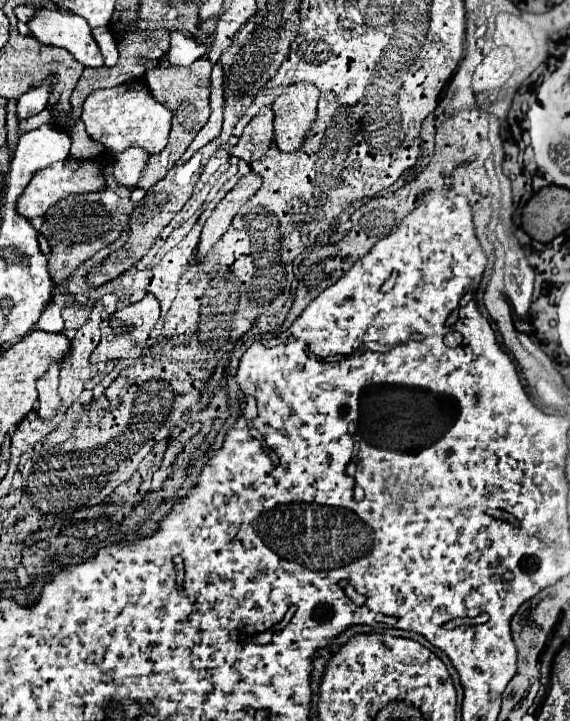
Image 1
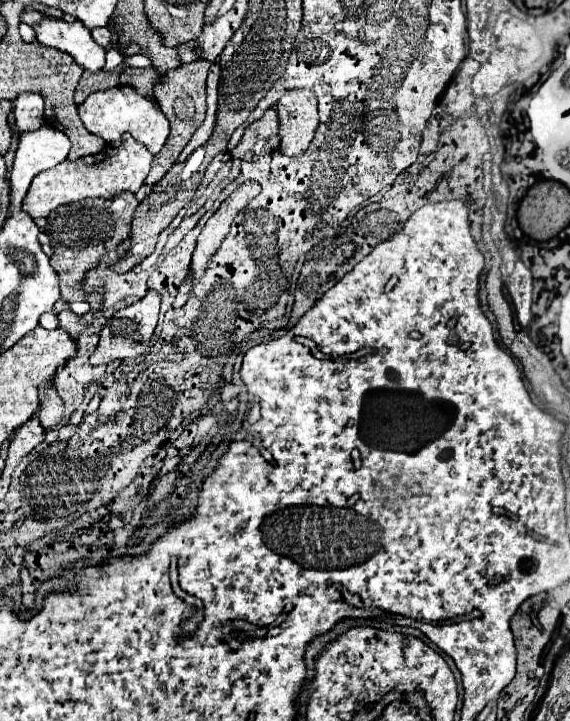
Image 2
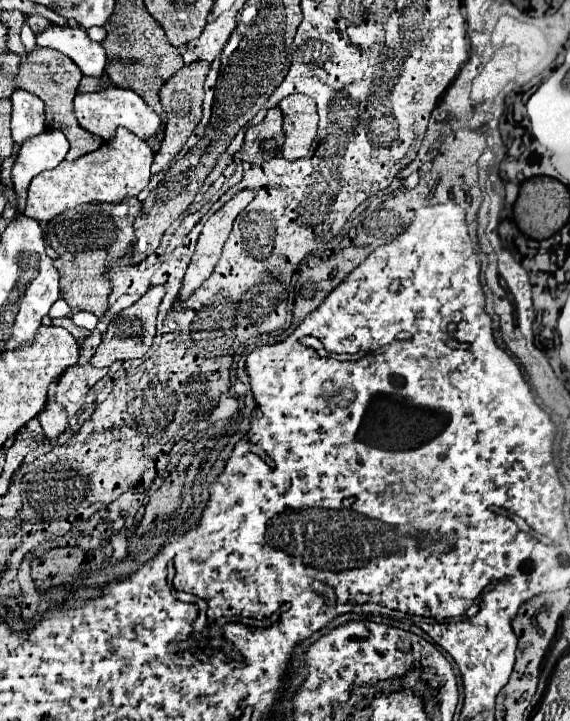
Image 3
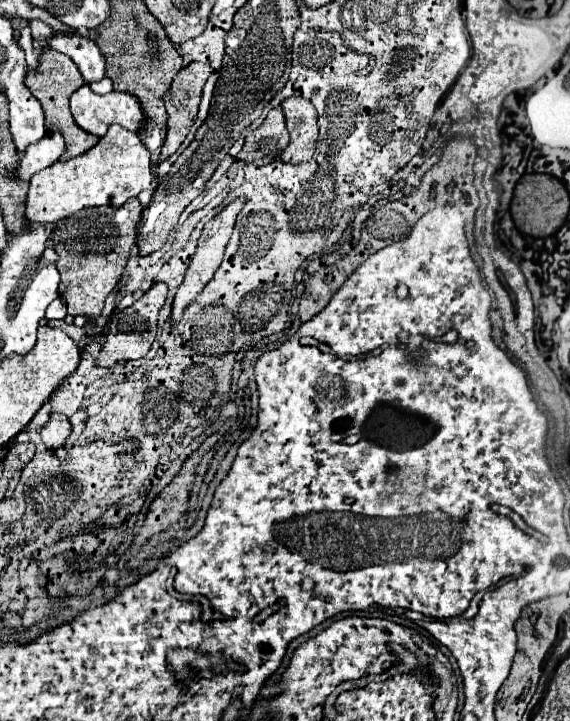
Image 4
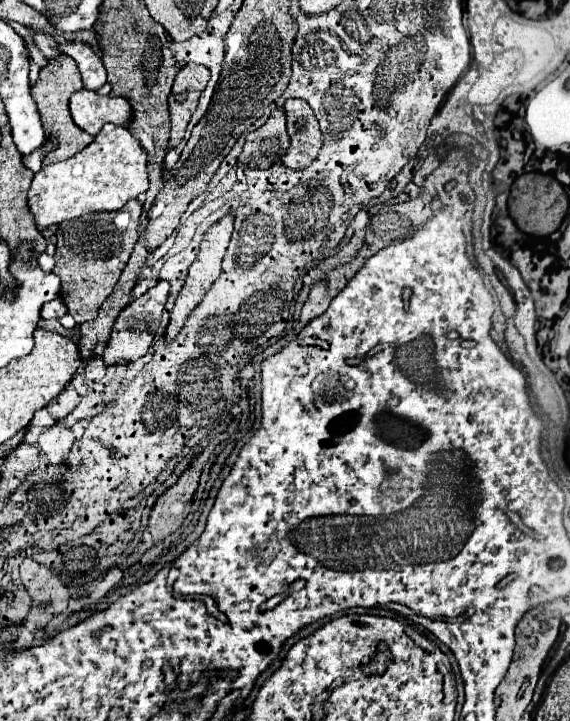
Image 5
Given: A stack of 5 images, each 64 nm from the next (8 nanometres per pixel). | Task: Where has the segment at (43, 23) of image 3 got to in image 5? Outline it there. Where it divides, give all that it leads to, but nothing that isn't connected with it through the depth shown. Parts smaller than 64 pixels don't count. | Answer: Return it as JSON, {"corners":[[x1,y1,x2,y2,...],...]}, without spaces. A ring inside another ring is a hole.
{"corners":[[34,32,34,42,36,42,36,46,42,50,42,54,44,54,48,60,56,60,56,58,60,56,58,42,54,40,52,34,46,34,46,32]]}

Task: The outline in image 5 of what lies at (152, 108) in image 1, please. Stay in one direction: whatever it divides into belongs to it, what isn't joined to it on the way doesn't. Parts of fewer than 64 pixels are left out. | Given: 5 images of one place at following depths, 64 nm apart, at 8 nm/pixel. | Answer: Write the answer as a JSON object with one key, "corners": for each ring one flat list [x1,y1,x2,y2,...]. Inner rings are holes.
{"corners":[[80,90,70,98,70,112,74,122,88,134,96,136,106,122,128,124,132,108,120,96,100,96,98,92]]}

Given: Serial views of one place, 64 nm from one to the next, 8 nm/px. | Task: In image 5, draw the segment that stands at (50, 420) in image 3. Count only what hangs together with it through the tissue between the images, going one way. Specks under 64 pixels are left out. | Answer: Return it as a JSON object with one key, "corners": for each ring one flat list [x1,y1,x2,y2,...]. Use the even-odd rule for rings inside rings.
{"corners":[[56,422,50,430,40,434,38,444,40,444,42,452,48,456,48,460,60,472,64,472,68,468,68,456,70,456,72,444,74,444,74,434,70,428,66,428,62,422]]}

